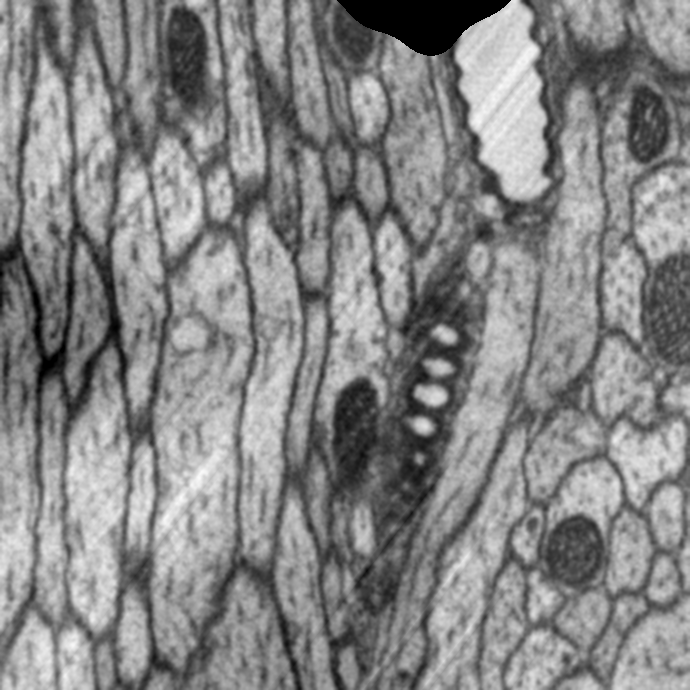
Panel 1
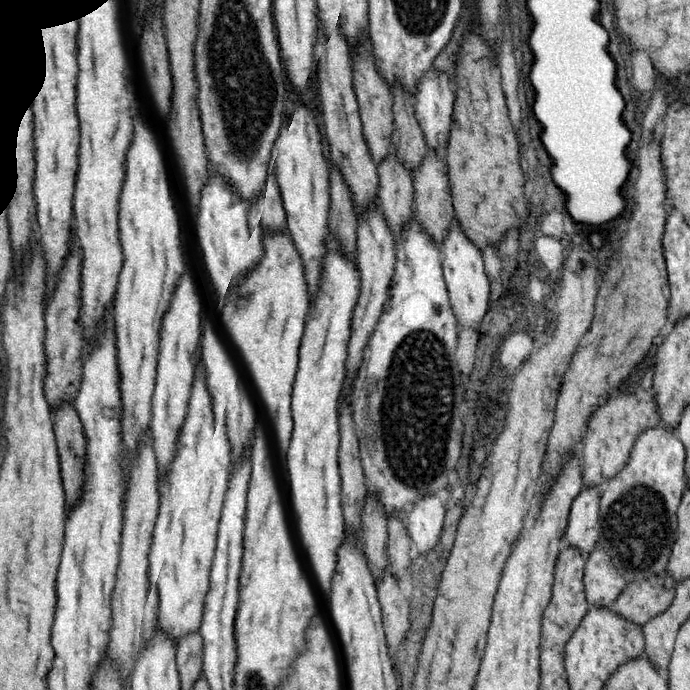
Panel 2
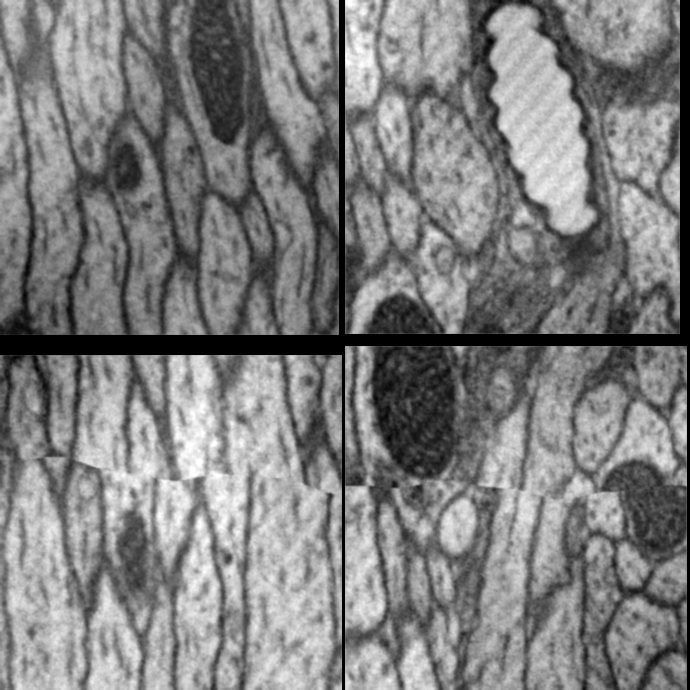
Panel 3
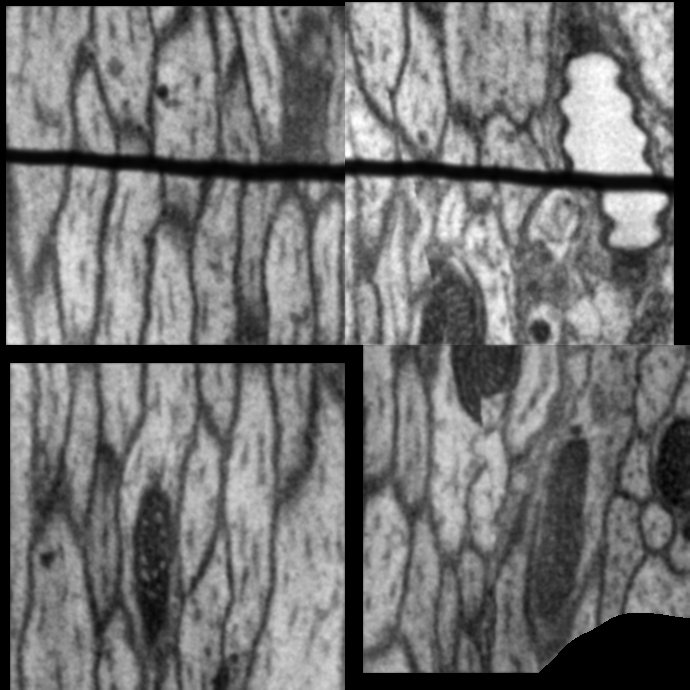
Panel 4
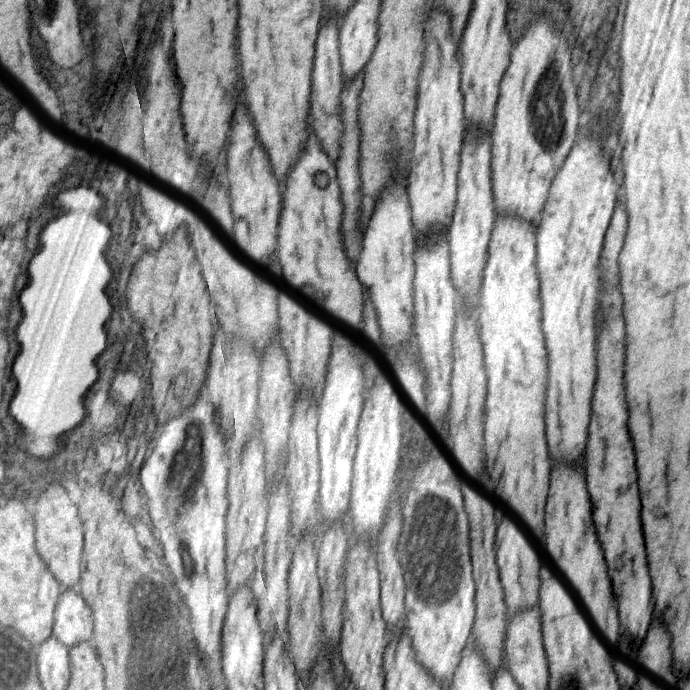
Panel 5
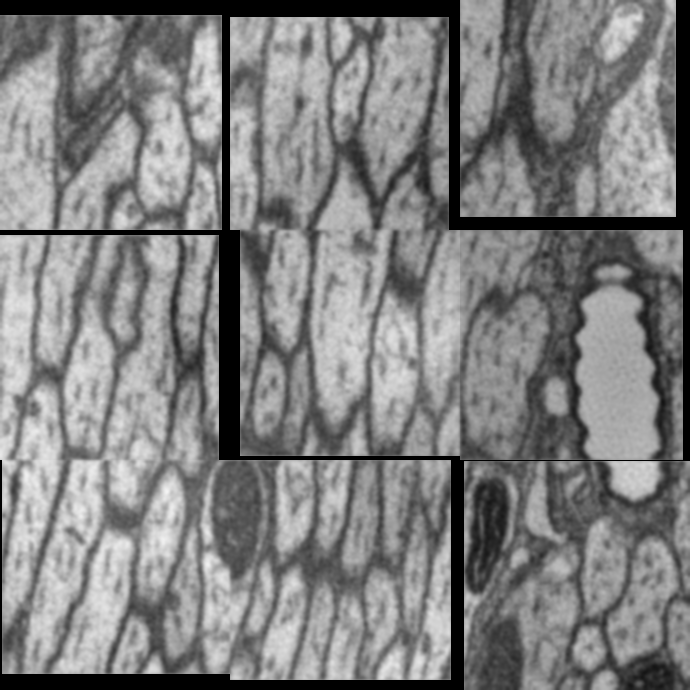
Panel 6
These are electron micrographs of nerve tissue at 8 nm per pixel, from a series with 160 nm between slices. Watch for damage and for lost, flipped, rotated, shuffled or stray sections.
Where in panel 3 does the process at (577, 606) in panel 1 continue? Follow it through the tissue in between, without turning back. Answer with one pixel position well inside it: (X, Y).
(677, 578)

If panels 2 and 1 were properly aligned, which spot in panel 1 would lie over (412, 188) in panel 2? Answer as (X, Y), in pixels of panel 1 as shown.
(353, 231)

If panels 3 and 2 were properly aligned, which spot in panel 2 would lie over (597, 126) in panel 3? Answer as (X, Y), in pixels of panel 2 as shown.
(647, 180)

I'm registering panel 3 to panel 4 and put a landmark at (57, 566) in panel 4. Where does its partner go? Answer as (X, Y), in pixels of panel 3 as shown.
(48, 632)

